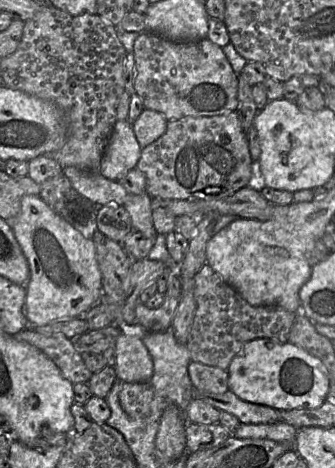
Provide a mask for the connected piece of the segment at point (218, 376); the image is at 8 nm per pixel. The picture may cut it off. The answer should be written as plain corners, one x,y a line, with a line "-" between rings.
191,361
188,373
193,387
201,393
223,394
229,390
227,370

